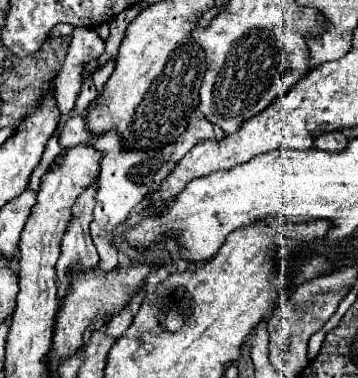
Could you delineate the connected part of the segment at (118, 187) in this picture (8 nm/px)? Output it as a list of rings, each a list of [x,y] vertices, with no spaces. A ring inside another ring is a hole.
[[[101,135],[99,139],[95,139],[95,147],[103,151],[103,167],[99,175],[97,205],[93,209],[91,237],[101,257],[99,271],[107,273],[117,267],[117,249],[111,245],[111,231],[119,223],[123,223],[129,217],[131,209],[147,195],[157,169],[163,167],[165,161],[159,159],[159,151],[119,151],[119,139],[115,139],[115,135]]]

